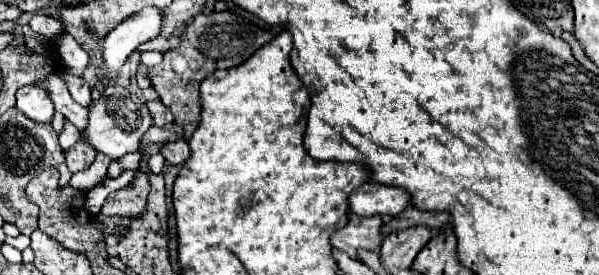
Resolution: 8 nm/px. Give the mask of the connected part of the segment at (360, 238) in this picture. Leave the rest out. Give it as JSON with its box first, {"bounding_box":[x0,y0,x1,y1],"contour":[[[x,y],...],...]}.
{"bounding_box":[330,213,382,257],"contour":[[[348,213],[348,223],[330,237],[330,243],[332,247],[346,251],[350,257],[356,257],[356,249],[378,251],[382,241],[380,227],[382,227],[382,219],[378,215],[360,217]]]}

